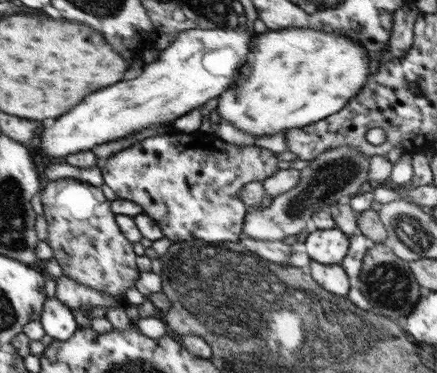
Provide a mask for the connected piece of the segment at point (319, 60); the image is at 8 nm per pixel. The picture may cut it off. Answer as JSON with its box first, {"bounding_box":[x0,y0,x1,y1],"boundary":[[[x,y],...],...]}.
{"bounding_box":[214,28,371,136],"boundary":[[[287,28],[287,30],[277,31],[264,31],[263,33],[254,34],[251,38],[250,54],[247,55],[247,59],[243,67],[240,68],[240,74],[235,80],[235,83],[227,90],[223,91],[218,96],[217,104],[214,107],[215,112],[219,118],[225,122],[230,122],[235,128],[246,132],[251,136],[271,136],[272,134],[284,134],[285,131],[289,131],[290,128],[302,128],[308,124],[317,123],[318,120],[325,119],[326,116],[334,115],[335,112],[341,111],[343,107],[353,98],[369,80],[371,73],[368,71],[368,62],[371,60],[367,50],[363,49],[362,44],[359,44],[357,40],[347,37],[347,33],[339,32],[343,36],[335,36],[337,32],[323,32],[313,28]]]}

